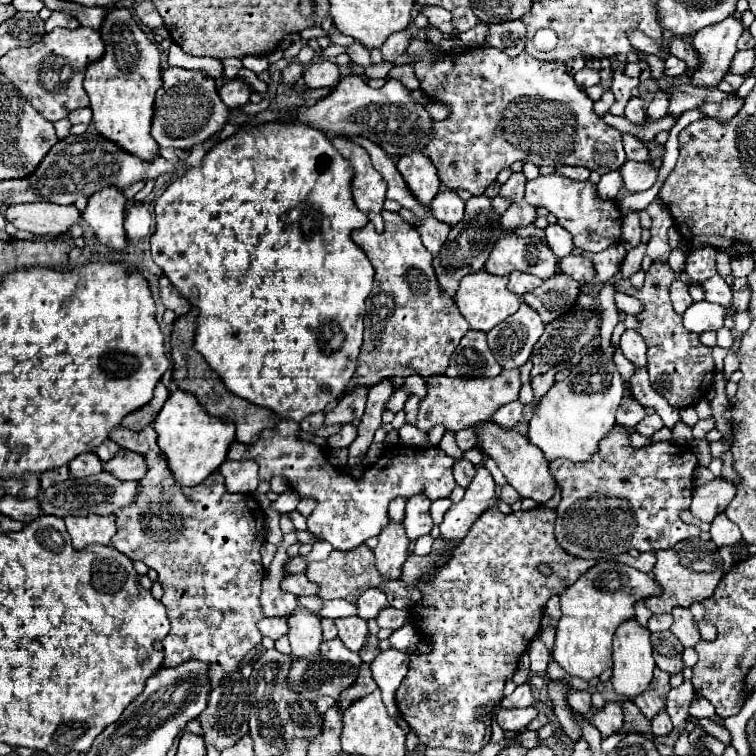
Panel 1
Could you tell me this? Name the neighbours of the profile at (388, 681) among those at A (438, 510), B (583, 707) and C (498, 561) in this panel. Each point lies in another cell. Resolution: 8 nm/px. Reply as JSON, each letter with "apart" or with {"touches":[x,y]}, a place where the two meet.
{"A":"apart","B":"apart","C":{"touches":[396,691]}}

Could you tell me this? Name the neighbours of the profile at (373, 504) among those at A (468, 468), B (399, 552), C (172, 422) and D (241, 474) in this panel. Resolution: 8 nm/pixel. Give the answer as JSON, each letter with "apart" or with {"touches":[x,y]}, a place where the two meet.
{"A":{"touches":[453,474]},"B":{"touches":[382,528]},"C":{"touches":[228,448]},"D":{"touches":[247,460]}}

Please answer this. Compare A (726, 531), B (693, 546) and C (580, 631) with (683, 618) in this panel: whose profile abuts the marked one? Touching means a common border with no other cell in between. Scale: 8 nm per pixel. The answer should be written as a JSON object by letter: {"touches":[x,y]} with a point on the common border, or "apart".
{"A":"apart","B":{"touches":[680,606]},"C":"apart"}

